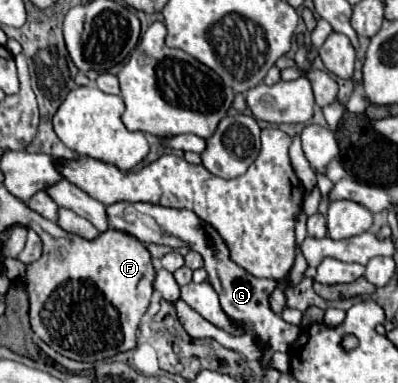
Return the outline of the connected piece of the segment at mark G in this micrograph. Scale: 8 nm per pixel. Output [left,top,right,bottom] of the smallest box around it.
[107,203,301,367]

